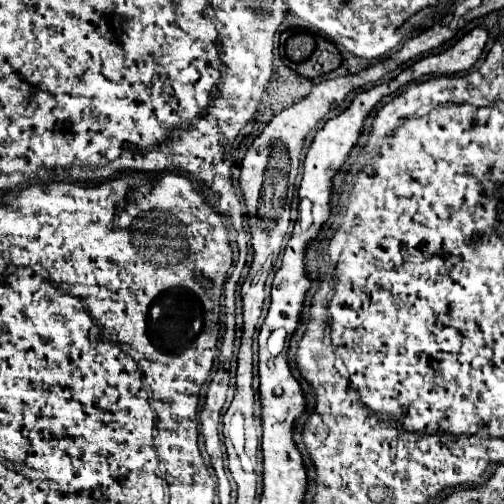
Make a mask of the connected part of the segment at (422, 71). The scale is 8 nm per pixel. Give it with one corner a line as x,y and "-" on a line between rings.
474,28
470,34
462,36
454,46
450,46
442,54
426,56
412,66
412,76
428,76
428,74
456,74
470,70
480,54
484,52
488,34
484,28

